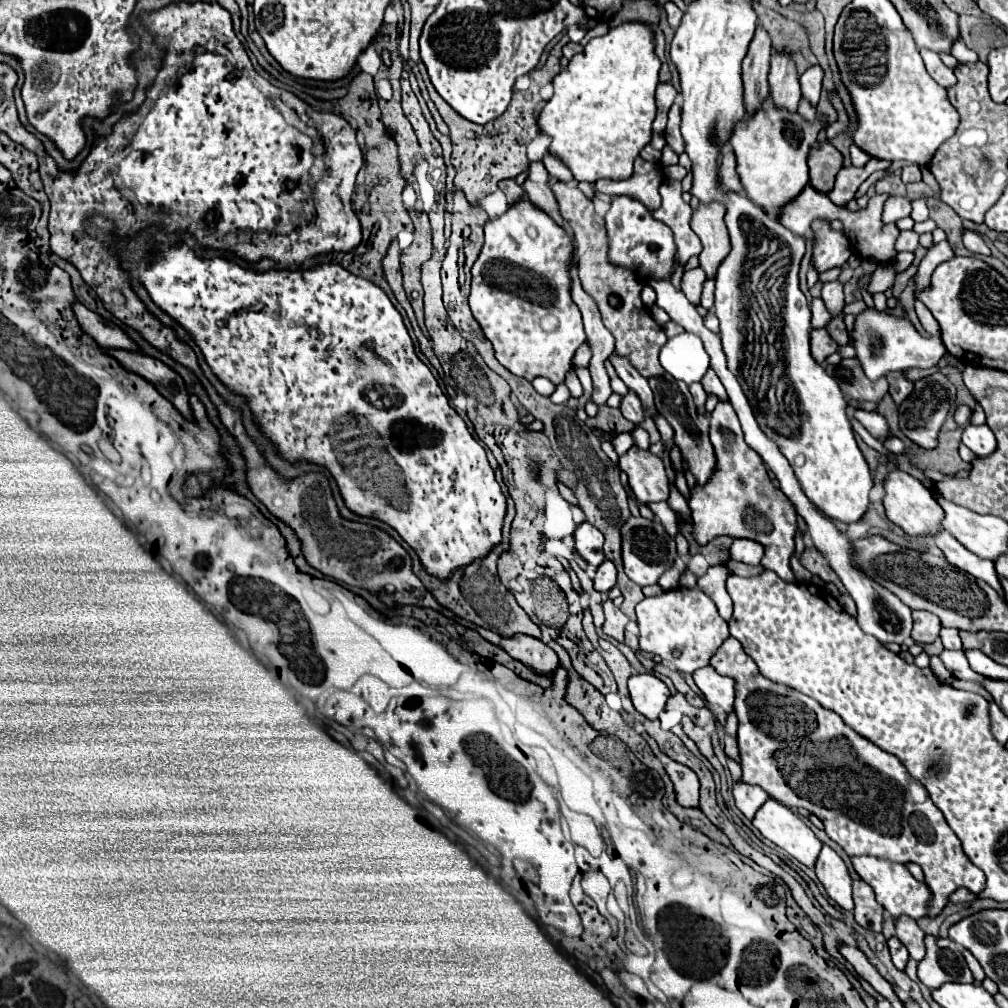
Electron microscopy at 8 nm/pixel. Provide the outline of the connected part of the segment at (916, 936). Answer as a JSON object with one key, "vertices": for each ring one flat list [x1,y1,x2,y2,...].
{"vertices":[[900,916,896,920,896,936,902,940,902,944,908,948,908,952,914,960,922,960,922,956,924,956,924,932,918,928,918,924,912,918]]}

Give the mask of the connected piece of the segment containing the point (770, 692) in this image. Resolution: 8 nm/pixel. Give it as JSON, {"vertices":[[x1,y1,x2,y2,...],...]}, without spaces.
{"vertices":[[732,636,726,638,718,652,712,656,710,666,714,666,718,674,730,676,736,682,734,712,738,716,738,752,742,780,746,784,764,788,774,800,794,810,806,808,808,812,816,814,824,822,826,834,838,846,842,846,850,858,862,854,882,860,896,860,902,864,916,862,924,872,924,880,928,880,928,888,932,890,932,900,928,903,928,916,931,918,940,914,956,888,964,886,974,894,982,892,986,884,984,872,976,868,972,860,968,860,958,836,952,832,942,812,928,796,926,788,906,772,898,758,856,734,836,712,822,708,810,696,764,678,758,672,756,662]]}

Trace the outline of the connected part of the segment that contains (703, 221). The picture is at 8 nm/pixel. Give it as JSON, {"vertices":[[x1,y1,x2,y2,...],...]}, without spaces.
{"vertices":[[700,204,692,216,692,230,702,240,700,268,708,276,716,276,718,266,728,256,728,232,724,224,724,206,722,204]]}

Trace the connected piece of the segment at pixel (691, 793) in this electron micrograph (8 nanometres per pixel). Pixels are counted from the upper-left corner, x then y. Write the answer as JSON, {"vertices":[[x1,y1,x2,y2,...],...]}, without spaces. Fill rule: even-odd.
{"vertices":[[668,762,664,766,664,770,674,784,676,800,682,806,698,806,698,788,700,788,698,776,690,768,686,768,678,762]]}

